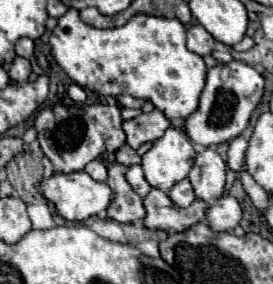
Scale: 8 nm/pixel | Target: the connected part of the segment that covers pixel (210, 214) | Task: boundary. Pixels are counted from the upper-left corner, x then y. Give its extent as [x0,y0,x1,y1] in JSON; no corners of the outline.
[207,195,241,231]

